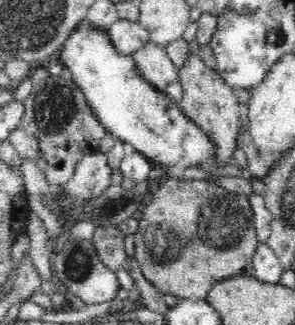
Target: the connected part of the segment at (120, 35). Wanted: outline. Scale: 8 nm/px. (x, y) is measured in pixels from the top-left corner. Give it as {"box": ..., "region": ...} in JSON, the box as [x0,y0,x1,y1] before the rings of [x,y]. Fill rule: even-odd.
{"box":[108,19,151,58],"region":[[[125,19],[113,23],[108,29],[109,42],[117,56],[132,58],[151,40],[147,28],[140,22]]]}

